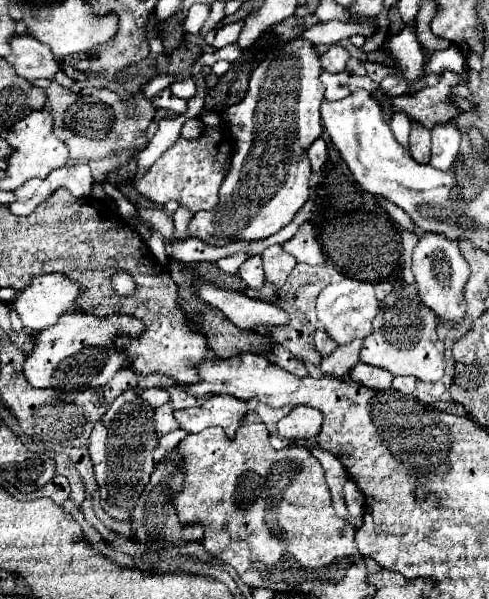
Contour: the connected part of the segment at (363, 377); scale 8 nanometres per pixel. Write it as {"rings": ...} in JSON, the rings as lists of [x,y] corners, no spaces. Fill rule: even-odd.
{"rings":[[[361,363],[357,365],[357,369],[353,369],[353,373],[349,377],[355,383],[359,383],[367,389],[375,389],[375,391],[389,389],[391,381],[393,381],[391,373],[385,373],[383,369],[373,369],[373,367],[367,367],[367,365],[361,365]]]}

